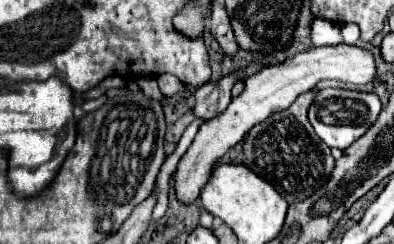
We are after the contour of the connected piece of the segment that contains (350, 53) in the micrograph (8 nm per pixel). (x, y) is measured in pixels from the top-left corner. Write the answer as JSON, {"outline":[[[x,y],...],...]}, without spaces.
{"outline":[[[346,43],[328,45],[328,47],[312,47],[308,51],[302,51],[302,53],[286,59],[284,63],[266,67],[258,75],[248,77],[244,81],[244,85],[246,85],[244,91],[230,101],[228,109],[222,115],[206,121],[200,127],[200,131],[196,133],[192,145],[188,147],[184,157],[180,159],[178,169],[174,173],[178,199],[182,203],[196,201],[198,195],[200,195],[200,189],[208,183],[208,179],[212,175],[214,163],[228,149],[232,149],[236,143],[240,143],[244,139],[244,135],[254,125],[262,123],[268,115],[284,111],[286,107],[290,107],[294,103],[294,99],[300,93],[306,93],[306,91],[314,89],[318,81],[326,81],[326,79],[336,79],[336,81],[354,83],[354,85],[364,85],[364,83],[374,81],[376,79],[376,59],[374,59],[374,53],[364,49],[364,47],[346,45]]]}

